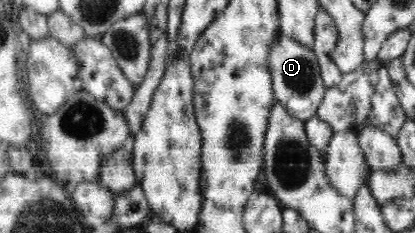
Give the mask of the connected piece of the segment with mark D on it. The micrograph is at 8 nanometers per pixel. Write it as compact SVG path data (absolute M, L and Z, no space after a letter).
M285 35L276 36L268 48L267 69L271 72L271 87L277 104L281 104L294 118L307 121L317 113L328 88L322 80L316 53L306 44L297 43Z

